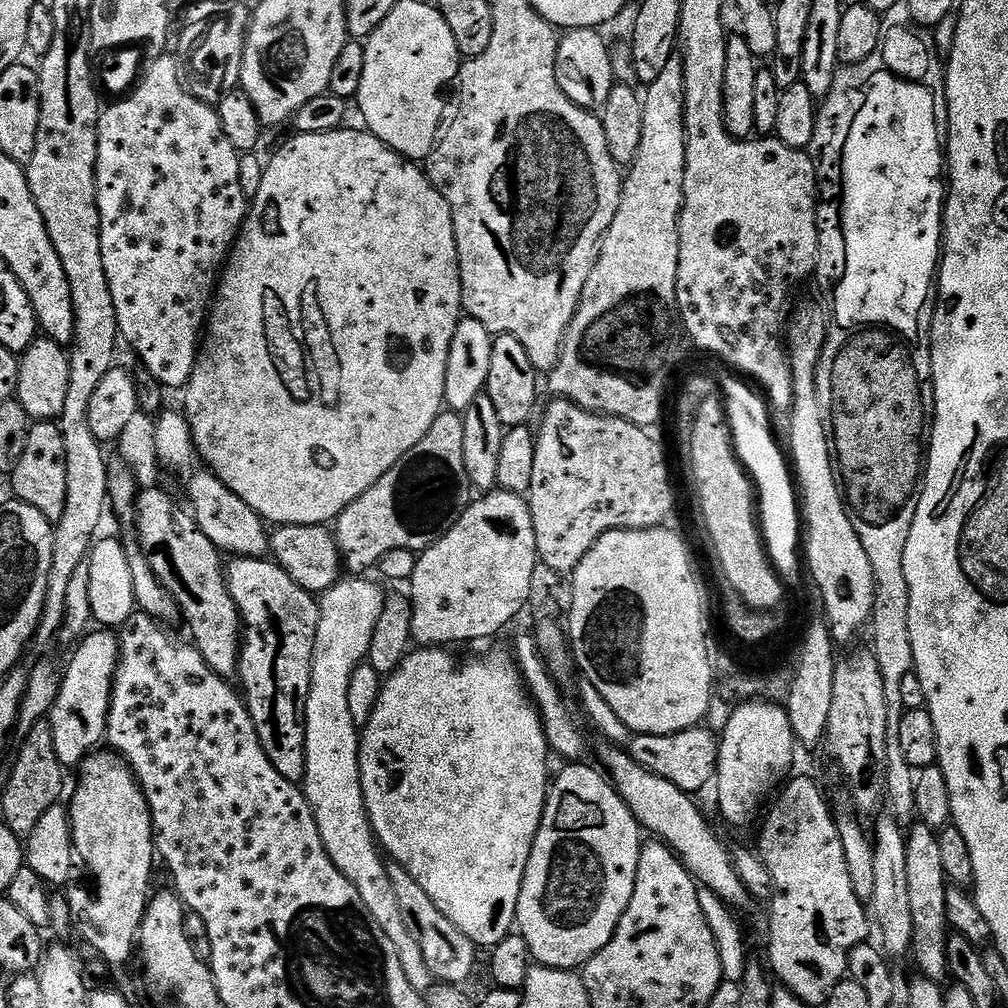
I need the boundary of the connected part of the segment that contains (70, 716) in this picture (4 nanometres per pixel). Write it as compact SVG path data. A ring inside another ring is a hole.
M112 630L89 631L75 648L76 653L73 654L68 669L63 669L57 700L50 713L54 751L58 753L58 762L68 770L75 769L87 756L97 751L99 744L96 743L105 739L112 687L120 661L120 641L117 633Z

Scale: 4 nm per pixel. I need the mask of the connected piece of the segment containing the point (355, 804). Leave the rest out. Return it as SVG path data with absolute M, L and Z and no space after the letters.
M344 578L331 590L319 597L320 621L314 638L312 659L312 685L306 698L306 774L302 781L304 797L312 807L314 822L330 854L330 862L350 878L354 890L362 894L366 910L382 926L382 934L394 942L398 950L398 962L406 970L406 978L414 990L425 993L430 987L428 967L418 950L418 942L406 930L402 914L398 914L398 898L394 898L394 886L390 886L390 874L384 869L381 849L368 821L368 811L362 794L360 777L360 732L350 718L350 674L365 663L370 650L370 638L374 638L374 626L386 599L372 578Z

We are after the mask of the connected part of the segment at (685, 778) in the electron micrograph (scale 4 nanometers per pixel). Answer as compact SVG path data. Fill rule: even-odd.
M705 726L687 728L674 734L639 734L633 735L630 751L638 766L646 766L658 778L666 778L666 782L674 782L682 791L696 794L699 788L713 783L717 776L720 741L717 733Z

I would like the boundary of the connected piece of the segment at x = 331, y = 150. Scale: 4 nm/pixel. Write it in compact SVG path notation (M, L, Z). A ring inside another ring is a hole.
M341 126L332 132L323 132L322 134L293 135L293 140L286 141L273 154L272 161L269 162L268 160L263 165L262 184L258 189L257 196L250 200L244 225L240 227L240 234L236 237L236 243L233 244L232 251L228 253L228 259L219 273L214 299L210 305L206 321L206 331L203 333L202 343L196 354L196 365L188 379L187 388L183 389L182 392L182 396L184 396L182 411L188 418L192 440L196 443L199 459L201 461L204 459L208 463L205 464L207 471L213 472L230 491L238 494L238 498L242 498L242 502L246 502L246 506L250 506L250 510L254 510L260 515L261 520L272 526L285 524L293 524L294 526L331 525L336 517L342 514L342 510L346 510L346 506L350 506L350 502L362 498L362 494L366 494L366 490L370 490L370 486L374 486L374 482L378 482L378 478L382 478L382 474L391 470L403 456L410 454L410 450L414 450L414 446L418 446L418 442L422 442L422 438L426 438L426 430L430 430L430 426L434 426L434 422L445 407L446 358L450 358L450 342L454 342L454 330L462 319L464 303L462 302L458 246L454 238L454 218L450 214L450 206L446 202L446 198L442 198L442 194L438 194L438 190L428 180L427 171L419 163L399 156L393 148L383 144L371 132L367 130L359 132L356 128L348 127Z

